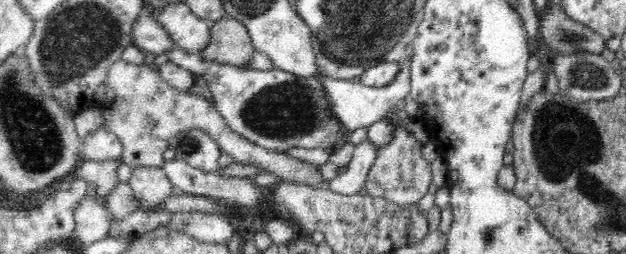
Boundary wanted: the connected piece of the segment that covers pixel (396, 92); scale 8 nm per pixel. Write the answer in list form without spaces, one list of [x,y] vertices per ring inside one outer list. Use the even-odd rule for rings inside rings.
[[[406,65],[399,66],[399,73],[394,80],[386,86],[377,88],[366,88],[362,83],[354,83],[350,79],[322,77],[324,93],[330,101],[330,111],[338,117],[338,121],[344,127],[346,136],[350,136],[356,128],[369,127],[372,123],[378,122],[386,117],[388,110],[396,107],[396,102],[409,96],[411,74]]]

